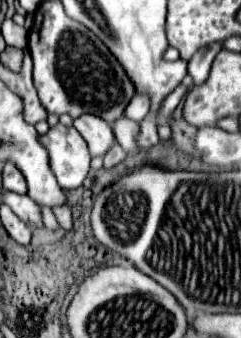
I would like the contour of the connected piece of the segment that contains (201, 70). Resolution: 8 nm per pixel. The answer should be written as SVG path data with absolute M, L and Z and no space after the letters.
M210 44L206 48L202 48L200 52L196 52L192 56L192 60L188 62L188 74L192 76L194 80L194 86L200 86L206 82L208 74L210 74L210 66L212 66L212 60L214 56L222 50L220 44Z

